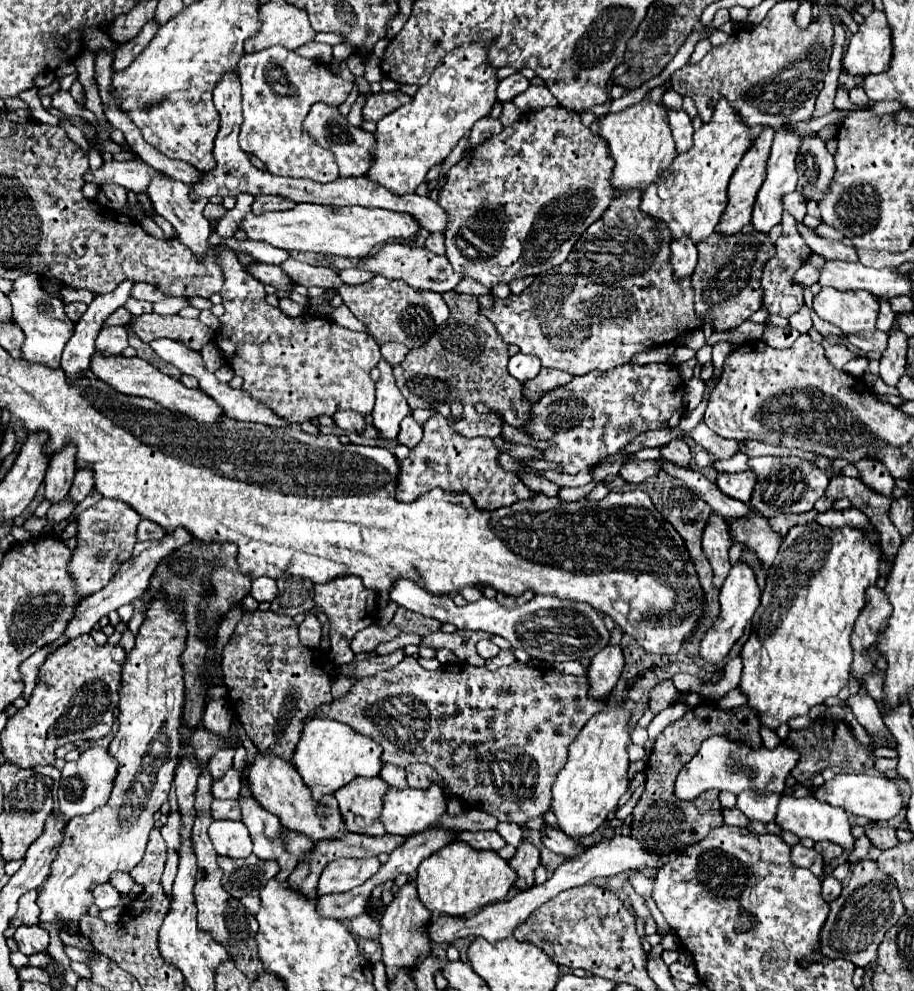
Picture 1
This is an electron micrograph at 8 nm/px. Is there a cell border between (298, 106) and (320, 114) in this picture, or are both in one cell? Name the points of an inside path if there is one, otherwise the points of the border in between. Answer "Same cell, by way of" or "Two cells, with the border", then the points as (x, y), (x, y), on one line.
Two cells, with the border (339, 108), (328, 106), (326, 103), (317, 103), (314, 107), (311, 107), (303, 123), (303, 127), (315, 140), (315, 143), (332, 152)

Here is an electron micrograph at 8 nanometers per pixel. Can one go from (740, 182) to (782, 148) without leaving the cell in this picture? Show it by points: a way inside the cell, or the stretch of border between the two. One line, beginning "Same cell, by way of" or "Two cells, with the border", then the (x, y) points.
Two cells, with the border (750, 224), (753, 205), (766, 175), (767, 159), (771, 152), (776, 130)

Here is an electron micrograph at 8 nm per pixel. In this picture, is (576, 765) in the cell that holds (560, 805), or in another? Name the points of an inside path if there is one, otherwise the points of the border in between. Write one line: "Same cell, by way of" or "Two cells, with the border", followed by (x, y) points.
Same cell, by way of (564, 785)

